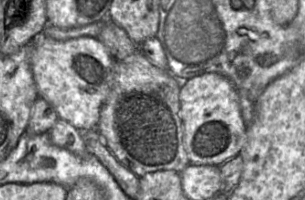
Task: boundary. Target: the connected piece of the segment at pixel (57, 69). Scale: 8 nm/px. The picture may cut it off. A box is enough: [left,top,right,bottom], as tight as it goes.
[31,35,116,130]

